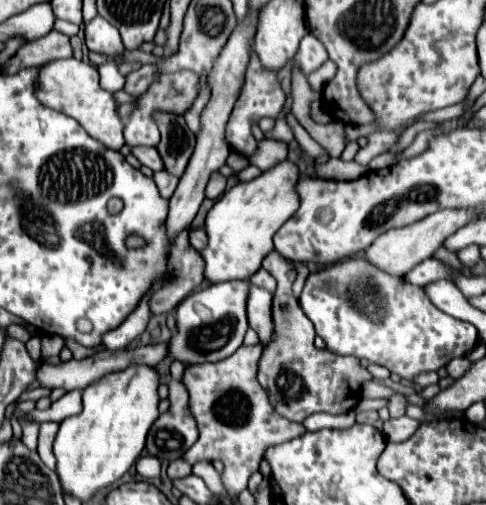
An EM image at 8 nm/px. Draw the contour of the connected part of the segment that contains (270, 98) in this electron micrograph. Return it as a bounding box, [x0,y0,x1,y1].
[226,50,286,158]

